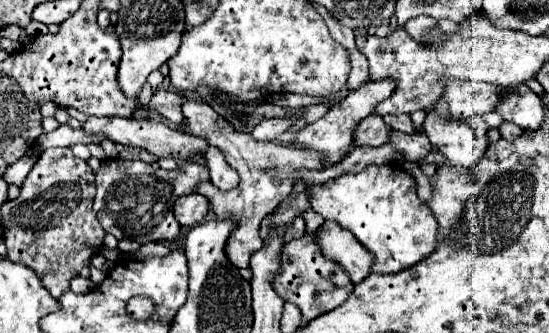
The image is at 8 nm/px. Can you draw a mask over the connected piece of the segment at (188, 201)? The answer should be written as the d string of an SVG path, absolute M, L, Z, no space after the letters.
M189 194L189 196L181 196L175 202L175 218L183 228L195 226L199 222L203 222L209 214L209 200L201 194Z

